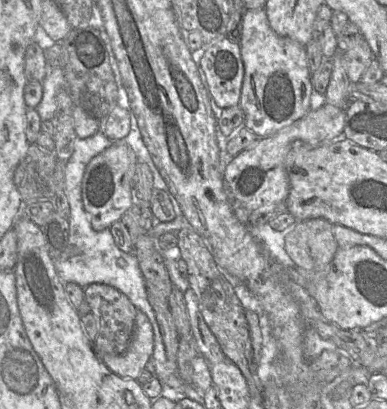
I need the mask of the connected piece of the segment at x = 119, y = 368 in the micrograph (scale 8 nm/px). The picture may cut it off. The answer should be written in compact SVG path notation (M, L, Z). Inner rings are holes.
M137 310L134 332L127 350L118 356L105 355L103 363L123 379L137 379L153 354L154 334L148 317Z

